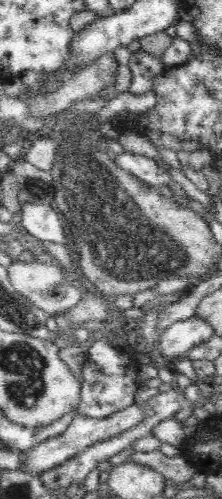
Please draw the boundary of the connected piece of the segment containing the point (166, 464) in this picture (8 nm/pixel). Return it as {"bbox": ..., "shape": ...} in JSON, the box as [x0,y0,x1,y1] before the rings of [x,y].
{"bbox":[128,451,197,483],"shape":[[[139,451],[131,454],[128,457],[128,461],[142,463],[163,474],[165,479],[171,479],[175,483],[189,481],[193,477],[194,472],[197,471],[191,461],[183,455],[169,457],[161,451],[147,451],[147,453]]]}

